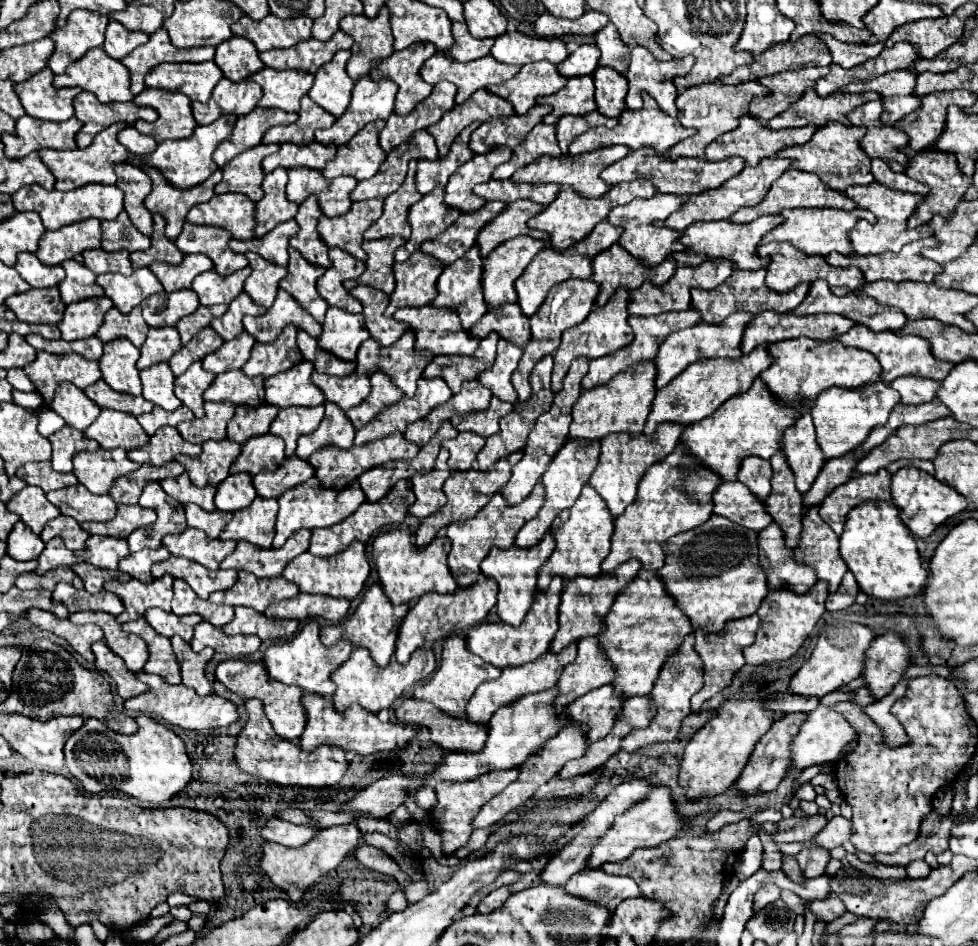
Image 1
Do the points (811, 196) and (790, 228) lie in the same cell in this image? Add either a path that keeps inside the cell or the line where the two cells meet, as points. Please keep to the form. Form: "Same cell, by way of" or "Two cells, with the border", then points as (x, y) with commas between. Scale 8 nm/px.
Two cells, with the border (779, 215), (779, 213), (781, 211), (784, 211), (785, 209), (819, 208), (838, 209), (845, 211), (852, 211), (857, 209)

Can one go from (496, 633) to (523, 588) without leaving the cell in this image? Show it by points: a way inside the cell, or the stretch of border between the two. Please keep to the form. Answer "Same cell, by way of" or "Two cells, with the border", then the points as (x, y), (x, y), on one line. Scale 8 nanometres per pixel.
Two cells, with the border (501, 622), (518, 627), (521, 621), (524, 620), (528, 610), (532, 607), (538, 592)

